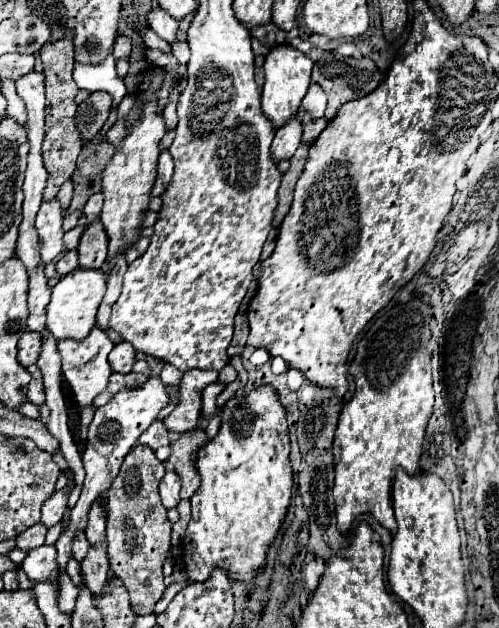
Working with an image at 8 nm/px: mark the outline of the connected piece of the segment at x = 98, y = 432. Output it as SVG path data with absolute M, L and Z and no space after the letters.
M136 360L133 369L149 376L148 383L144 383L142 387L136 389L120 389L116 395L112 395L112 399L98 407L94 413L94 419L88 427L88 441L86 441L86 451L82 455L84 459L84 469L86 469L86 479L84 479L84 487L82 487L82 495L76 503L76 507L70 511L70 521L66 531L60 535L60 539L56 541L56 549L58 549L58 573L66 571L66 565L72 557L72 541L74 535L78 531L86 531L86 523L88 523L88 511L92 507L94 501L98 501L98 497L102 493L106 493L110 489L110 483L114 481L114 477L120 471L122 459L130 453L130 449L138 443L138 437L158 419L158 413L168 405L168 395L166 389L162 385L162 381L158 375L152 375L146 360Z

